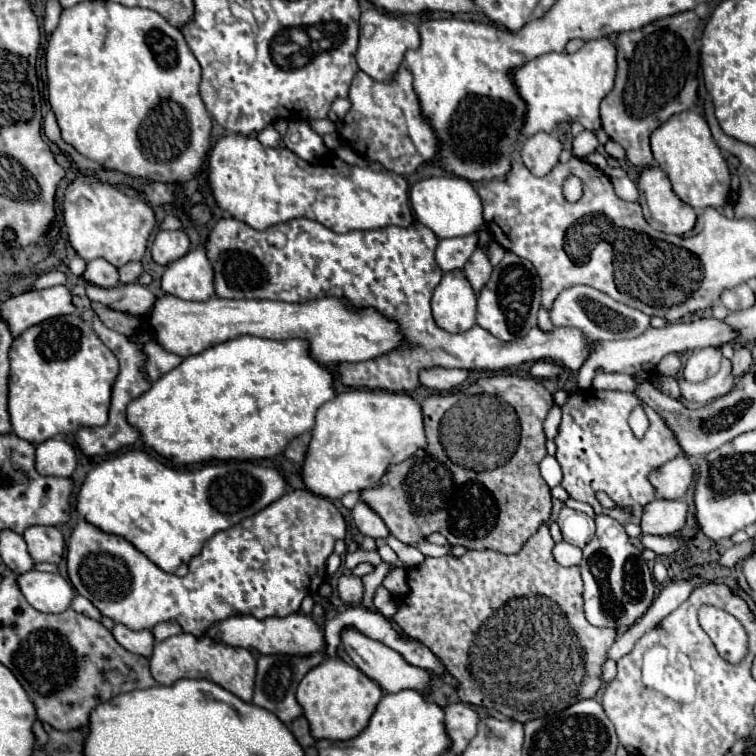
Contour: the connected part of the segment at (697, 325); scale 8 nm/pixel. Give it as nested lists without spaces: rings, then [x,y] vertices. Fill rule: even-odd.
[[[702,317],[702,319],[690,321],[690,323],[668,323],[662,329],[650,327],[648,331],[644,331],[642,335],[638,335],[634,339],[604,341],[602,349],[598,349],[598,353],[594,353],[594,357],[590,357],[590,361],[586,361],[586,365],[582,365],[582,369],[578,370],[577,386],[584,391],[590,389],[596,369],[634,375],[638,369],[656,369],[660,359],[668,353],[684,353],[684,351],[694,351],[694,349],[702,349],[702,347],[720,347],[724,343],[734,343],[738,339],[738,335],[740,333],[734,327],[730,327],[728,323],[724,323],[720,319]]]

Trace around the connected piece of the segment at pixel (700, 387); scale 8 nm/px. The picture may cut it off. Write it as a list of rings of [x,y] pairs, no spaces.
[[[724,357],[722,367],[714,377],[708,377],[700,383],[690,383],[684,377],[678,377],[682,399],[688,403],[710,403],[722,395],[726,395],[734,387],[734,375],[732,375],[732,363]]]

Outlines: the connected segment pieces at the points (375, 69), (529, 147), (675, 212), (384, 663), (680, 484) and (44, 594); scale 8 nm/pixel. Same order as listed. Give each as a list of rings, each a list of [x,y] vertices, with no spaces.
[[[380,9],[364,11],[361,14],[359,26],[360,37],[358,53],[356,53],[358,67],[364,73],[368,73],[370,77],[374,77],[374,81],[390,81],[392,75],[396,73],[396,69],[402,65],[404,51],[418,47],[418,41],[420,41],[418,29],[410,21],[406,21],[404,17],[388,15]]]
[[[540,131],[536,135],[530,135],[522,143],[520,157],[532,175],[544,177],[558,163],[560,151],[562,151],[562,143],[554,135]]]
[[[648,167],[638,179],[638,191],[648,205],[650,217],[666,227],[668,233],[686,235],[696,225],[696,211],[682,203],[660,167]]]
[[[344,627],[340,637],[342,637],[342,649],[344,649],[346,657],[354,665],[358,665],[358,669],[362,669],[362,673],[366,673],[368,677],[374,677],[374,681],[378,681],[382,685],[382,691],[398,693],[402,689],[418,689],[418,691],[426,691],[428,689],[430,675],[424,669],[418,669],[418,667],[406,663],[404,657],[398,651],[386,647],[380,641],[374,641],[374,639],[362,635],[354,627]]]
[[[678,455],[660,469],[654,471],[650,477],[656,495],[662,499],[682,499],[688,491],[690,483],[694,481],[694,467],[686,455]]]
[[[34,569],[18,577],[18,585],[26,601],[42,613],[64,613],[74,599],[72,585],[60,573],[54,575]]]

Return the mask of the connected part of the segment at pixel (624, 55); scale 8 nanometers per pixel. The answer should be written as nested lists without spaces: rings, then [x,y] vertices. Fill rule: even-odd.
[[[694,11],[676,13],[642,29],[618,33],[614,39],[618,51],[616,85],[602,99],[600,117],[608,137],[624,147],[628,161],[636,167],[654,163],[648,141],[650,133],[674,113],[690,109],[698,99],[698,49],[694,45],[694,29],[678,25],[698,25],[698,15]]]

